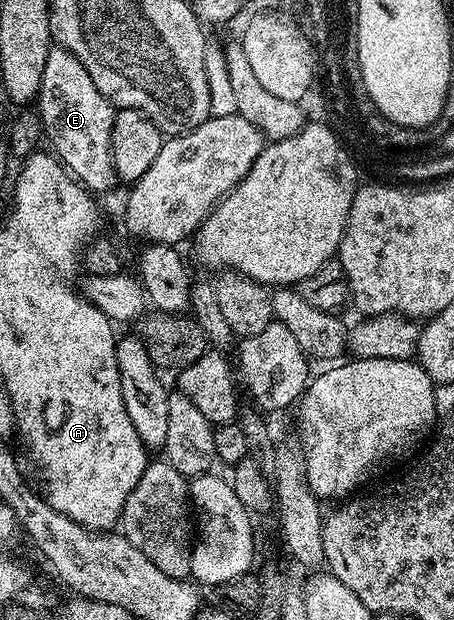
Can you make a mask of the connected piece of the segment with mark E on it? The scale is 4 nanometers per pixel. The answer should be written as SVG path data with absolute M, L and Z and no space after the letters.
M54 47L46 55L38 98L38 116L43 136L48 137L51 152L61 165L93 194L108 193L118 185L116 168L112 162L112 132L116 109L111 101L94 87L94 79L86 75L86 67L69 49Z

